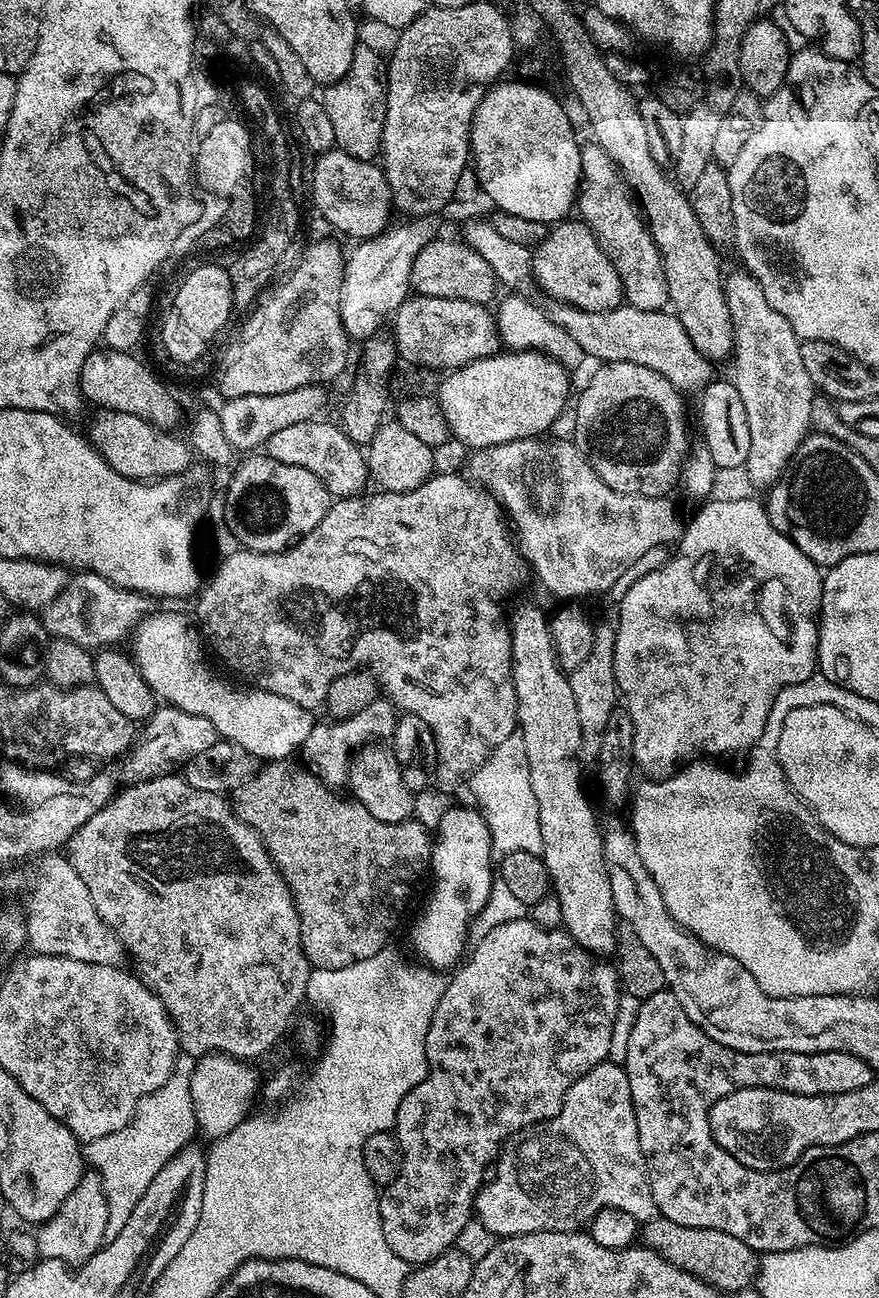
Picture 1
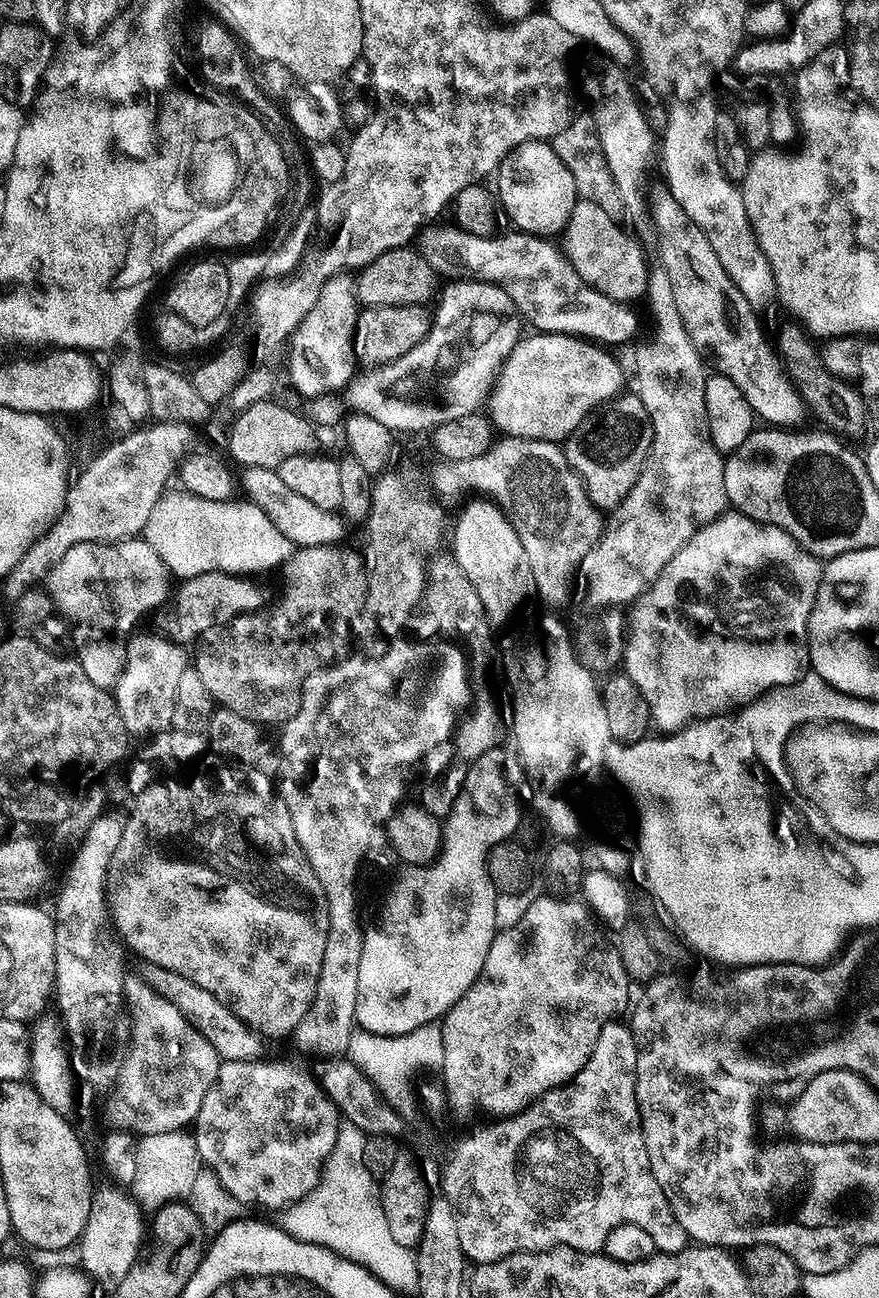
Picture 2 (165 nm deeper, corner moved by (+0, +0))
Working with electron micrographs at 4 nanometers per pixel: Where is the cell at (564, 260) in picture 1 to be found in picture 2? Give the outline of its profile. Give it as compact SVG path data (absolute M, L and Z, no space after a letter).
M577 199L568 225L562 233L562 251L578 274L581 285L609 296L611 300L633 302L639 296L641 299L648 291L650 264L644 261L644 252L639 248L641 245L616 224L619 223L613 216L606 214L602 206L589 200Z

